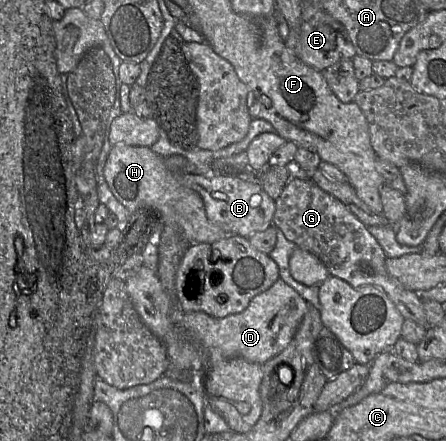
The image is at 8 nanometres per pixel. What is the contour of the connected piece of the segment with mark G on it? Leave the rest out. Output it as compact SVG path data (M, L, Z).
M292 177L275 200L273 225L297 247L306 250L327 267L330 275L353 287L374 285L381 288L405 319L428 327L422 300L391 277L385 267L385 252L361 222L343 203L322 190L311 179Z

